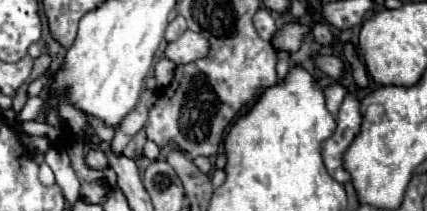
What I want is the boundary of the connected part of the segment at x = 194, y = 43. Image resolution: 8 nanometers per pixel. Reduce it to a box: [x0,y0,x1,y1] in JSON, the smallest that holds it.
[166,29,210,65]

